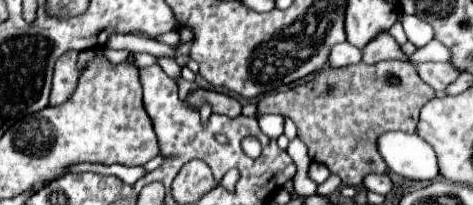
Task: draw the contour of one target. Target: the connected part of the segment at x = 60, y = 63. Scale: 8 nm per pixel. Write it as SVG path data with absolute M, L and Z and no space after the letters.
M77 51L63 53L63 55L57 59L49 105L61 105L61 103L71 95L71 91L75 89L77 79L79 79L75 61L77 61Z

